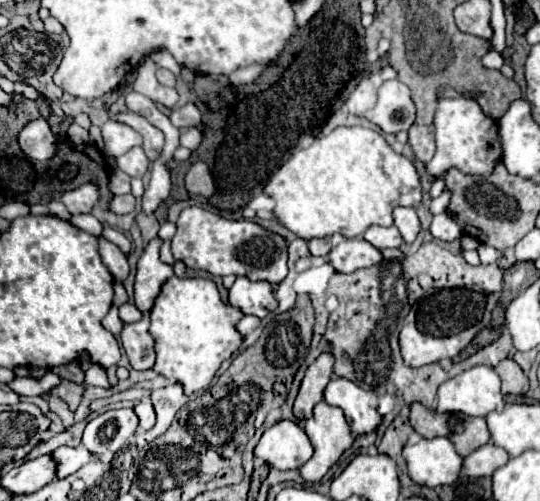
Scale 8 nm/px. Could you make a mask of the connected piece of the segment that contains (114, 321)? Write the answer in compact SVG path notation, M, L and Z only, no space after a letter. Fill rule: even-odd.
M111 306L111 310L109 310L107 316L103 318L103 326L105 326L111 334L115 334L115 336L121 334L125 322L119 318L119 314L117 314L117 306Z

